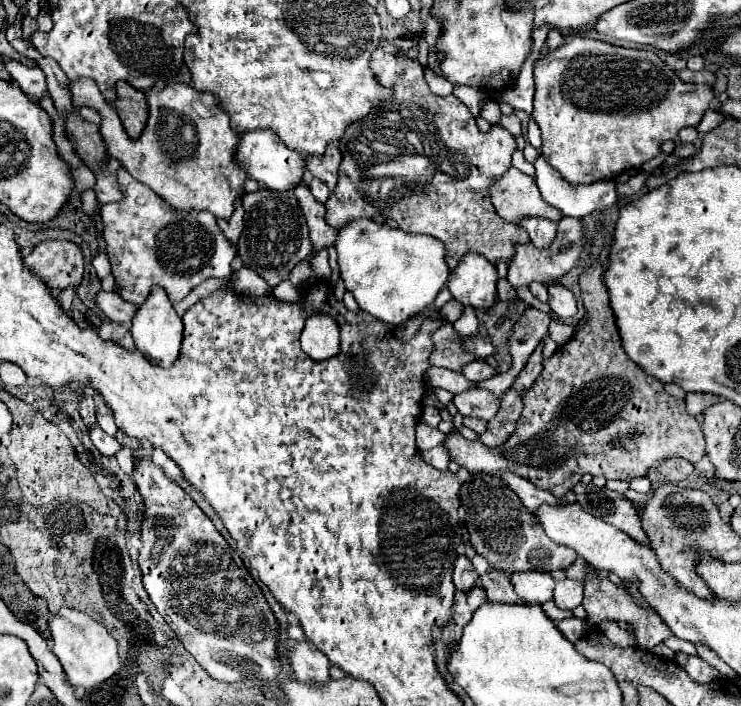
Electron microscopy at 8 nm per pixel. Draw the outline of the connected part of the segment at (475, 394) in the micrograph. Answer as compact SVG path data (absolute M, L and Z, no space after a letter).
M469 388L455 396L455 406L461 416L473 416L489 422L499 412L501 400L489 390Z

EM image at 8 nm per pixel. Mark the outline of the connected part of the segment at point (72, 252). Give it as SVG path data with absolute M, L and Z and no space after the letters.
M47 240L33 248L25 264L53 290L77 286L83 278L83 254L69 240Z

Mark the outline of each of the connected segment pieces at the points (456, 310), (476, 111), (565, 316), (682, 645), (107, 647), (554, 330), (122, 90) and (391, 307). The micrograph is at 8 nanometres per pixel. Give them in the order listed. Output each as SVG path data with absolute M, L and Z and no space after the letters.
M449 300L441 310L437 310L437 314L439 314L445 322L453 324L453 322L459 320L459 316L463 314L463 306L461 306L457 300Z
M455 86L453 94L469 108L469 112L471 112L475 118L479 118L481 106L483 106L483 102L489 98L483 90L471 88L471 86Z
M551 284L547 290L549 290L551 312L561 320L571 320L575 316L575 312L577 312L577 304L575 304L573 292L567 290L561 284Z
M674 635L667 638L666 641L664 641L664 644L675 653L682 651L686 654L697 656L695 646L692 643L681 640Z
M61 608L59 614L51 618L49 628L51 628L51 640L53 640L53 654L59 658L73 686L97 688L101 682L105 682L119 670L115 638L105 630L103 624L95 622L91 616L73 608Z
M551 321L549 325L549 336L558 345L563 346L568 342L574 333L574 328L570 325L560 323L557 321Z
M117 82L117 100L113 102L129 138L139 138L147 122L147 98L127 82Z
M367 218L341 228L335 250L345 288L355 296L359 308L389 324L401 324L415 312L429 308L451 274L445 262L445 244L437 238L407 234Z

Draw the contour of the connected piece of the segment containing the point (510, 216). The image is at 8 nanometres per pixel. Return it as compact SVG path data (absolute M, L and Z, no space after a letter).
M513 166L491 186L491 196L497 214L507 222L519 224L523 218L561 220L561 212L541 198L535 180Z

